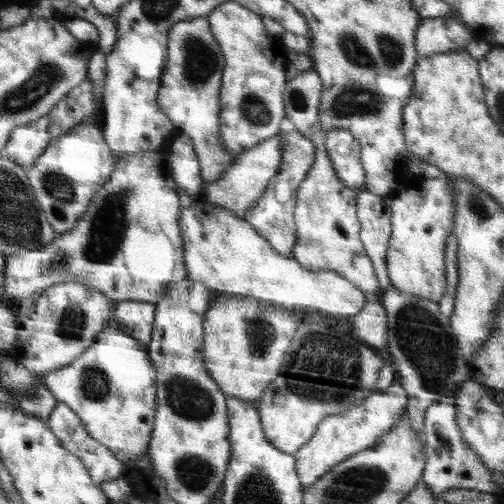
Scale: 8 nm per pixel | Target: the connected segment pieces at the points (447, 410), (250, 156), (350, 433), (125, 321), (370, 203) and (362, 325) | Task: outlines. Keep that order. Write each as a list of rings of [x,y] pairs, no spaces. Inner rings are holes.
[[[442,398],[430,406],[425,413],[425,468],[422,481],[437,497],[441,492],[453,489],[470,489],[483,493],[496,493],[499,485],[491,478],[491,472],[481,462],[481,458],[470,449],[457,424],[457,399]]]
[[[274,135],[236,156],[232,165],[222,173],[222,177],[207,184],[204,192],[212,205],[222,206],[230,210],[230,214],[243,219],[246,210],[250,210],[250,207],[262,198],[270,178],[280,168],[282,168],[282,137]]]
[[[396,375],[396,380],[386,390],[376,390],[347,412],[330,415],[320,421],[316,433],[294,454],[298,479],[303,488],[314,484],[353,454],[378,446],[383,436],[387,436],[399,424],[407,412],[408,402],[408,395]]]
[[[120,301],[116,303],[112,324],[122,328],[128,336],[140,343],[150,342],[154,324],[155,303],[144,301]]]
[[[366,190],[357,192],[356,214],[360,221],[360,240],[373,262],[381,291],[391,286],[387,268],[387,248],[392,237],[387,198]]]
[[[377,301],[365,303],[362,310],[352,317],[354,324],[356,324],[356,336],[370,346],[376,348],[383,348],[387,344],[387,322],[386,309],[384,305]]]

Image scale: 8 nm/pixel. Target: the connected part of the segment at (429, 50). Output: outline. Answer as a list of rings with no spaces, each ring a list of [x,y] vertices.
[[[421,18],[417,24],[415,48],[419,58],[460,50],[472,39],[470,30],[460,20]]]

